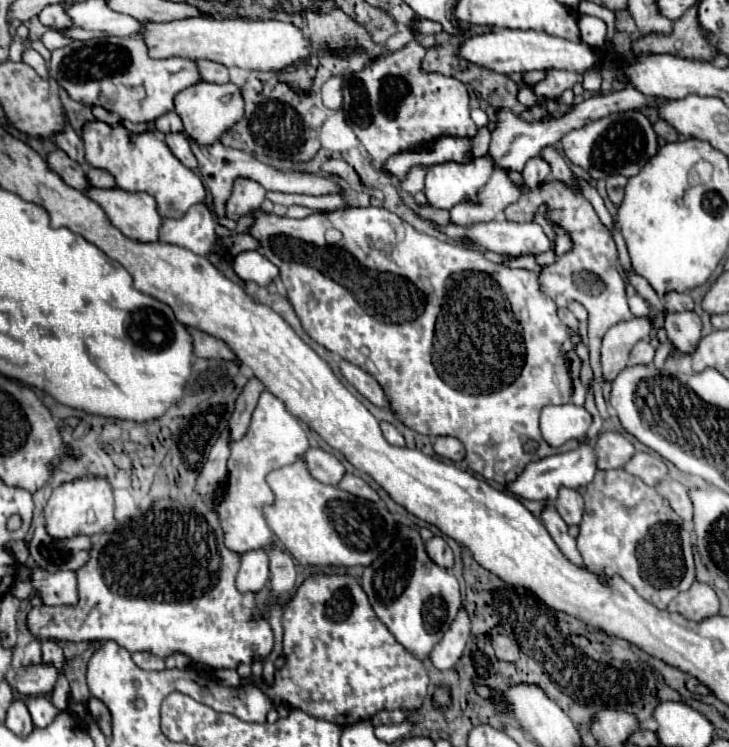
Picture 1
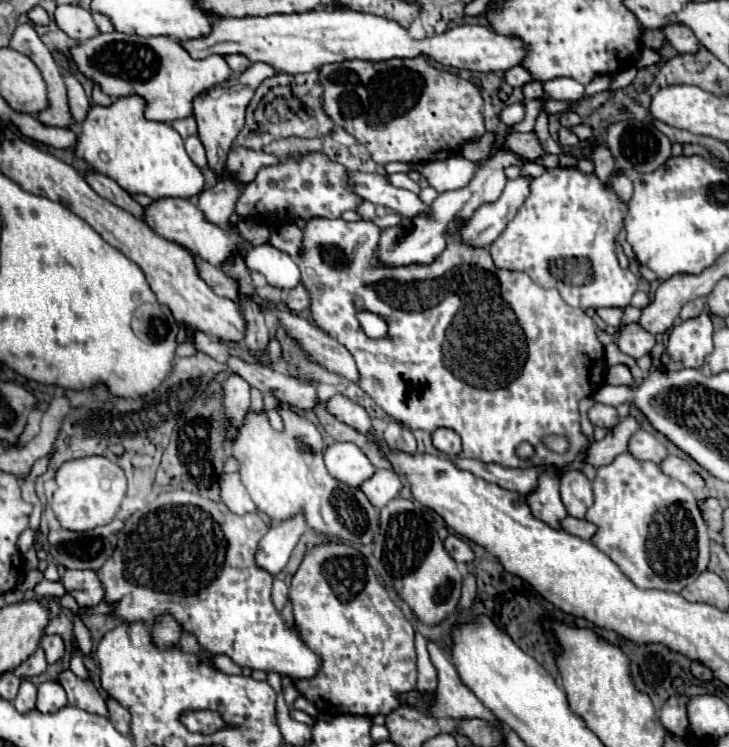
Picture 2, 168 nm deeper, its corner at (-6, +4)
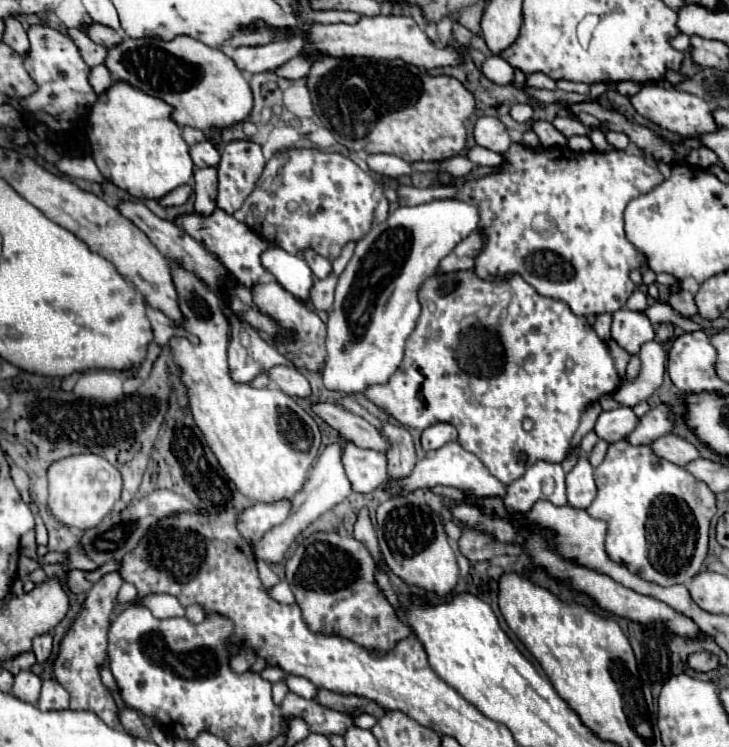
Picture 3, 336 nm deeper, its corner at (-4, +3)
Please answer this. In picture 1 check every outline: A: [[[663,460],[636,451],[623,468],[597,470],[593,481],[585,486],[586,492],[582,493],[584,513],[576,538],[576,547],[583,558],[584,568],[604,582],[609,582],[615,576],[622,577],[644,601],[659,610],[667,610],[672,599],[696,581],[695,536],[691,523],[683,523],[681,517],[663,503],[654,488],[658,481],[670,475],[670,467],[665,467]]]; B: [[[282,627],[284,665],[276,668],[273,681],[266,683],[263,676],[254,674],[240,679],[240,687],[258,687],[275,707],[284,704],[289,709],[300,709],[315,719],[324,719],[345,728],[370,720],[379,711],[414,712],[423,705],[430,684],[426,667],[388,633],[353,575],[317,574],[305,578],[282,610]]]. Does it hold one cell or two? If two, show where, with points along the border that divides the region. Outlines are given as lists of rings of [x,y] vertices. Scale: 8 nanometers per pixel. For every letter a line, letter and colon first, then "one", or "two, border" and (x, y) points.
A: two, border (621, 468), (630, 474), (634, 474), (646, 484), (653, 486)
B: one

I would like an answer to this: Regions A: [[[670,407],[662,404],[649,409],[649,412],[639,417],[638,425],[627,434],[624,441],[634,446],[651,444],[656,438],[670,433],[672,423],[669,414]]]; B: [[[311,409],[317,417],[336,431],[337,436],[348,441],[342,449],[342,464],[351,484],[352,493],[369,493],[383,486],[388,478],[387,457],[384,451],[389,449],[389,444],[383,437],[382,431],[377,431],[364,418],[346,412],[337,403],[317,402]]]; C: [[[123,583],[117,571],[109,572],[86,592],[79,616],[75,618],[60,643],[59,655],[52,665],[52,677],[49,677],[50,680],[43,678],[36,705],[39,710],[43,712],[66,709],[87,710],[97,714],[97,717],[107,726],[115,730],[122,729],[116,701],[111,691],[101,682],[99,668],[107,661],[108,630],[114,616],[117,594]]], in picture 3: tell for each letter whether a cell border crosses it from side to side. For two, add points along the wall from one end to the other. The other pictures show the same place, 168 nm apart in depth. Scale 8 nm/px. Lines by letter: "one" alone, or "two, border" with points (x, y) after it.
A: one
B: two, border (348, 442), (350, 441), (359, 447), (377, 449), (383, 452)
C: two, border (51, 677), (69, 694), (69, 708)

